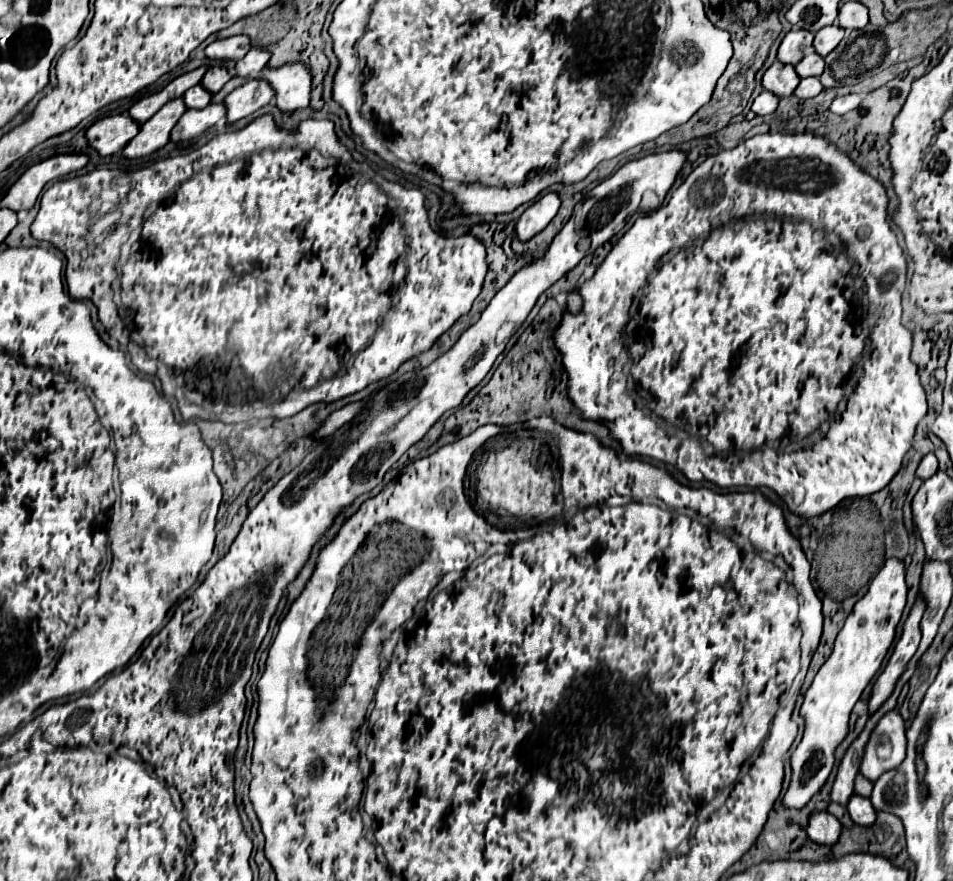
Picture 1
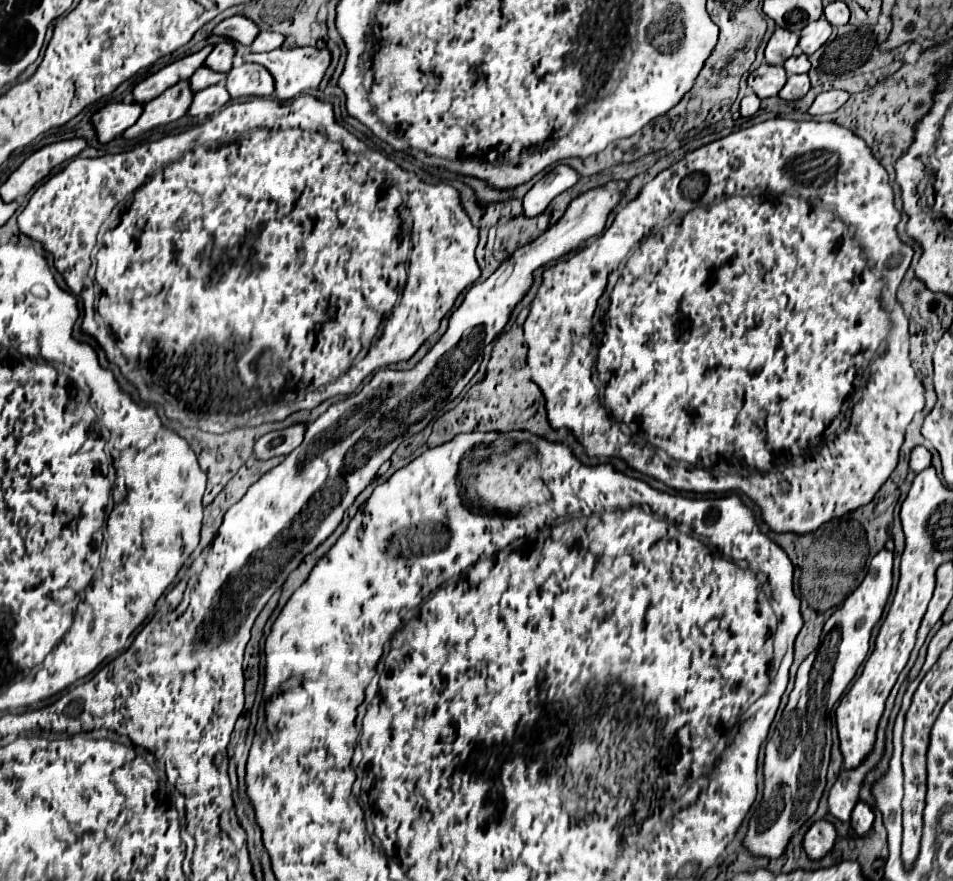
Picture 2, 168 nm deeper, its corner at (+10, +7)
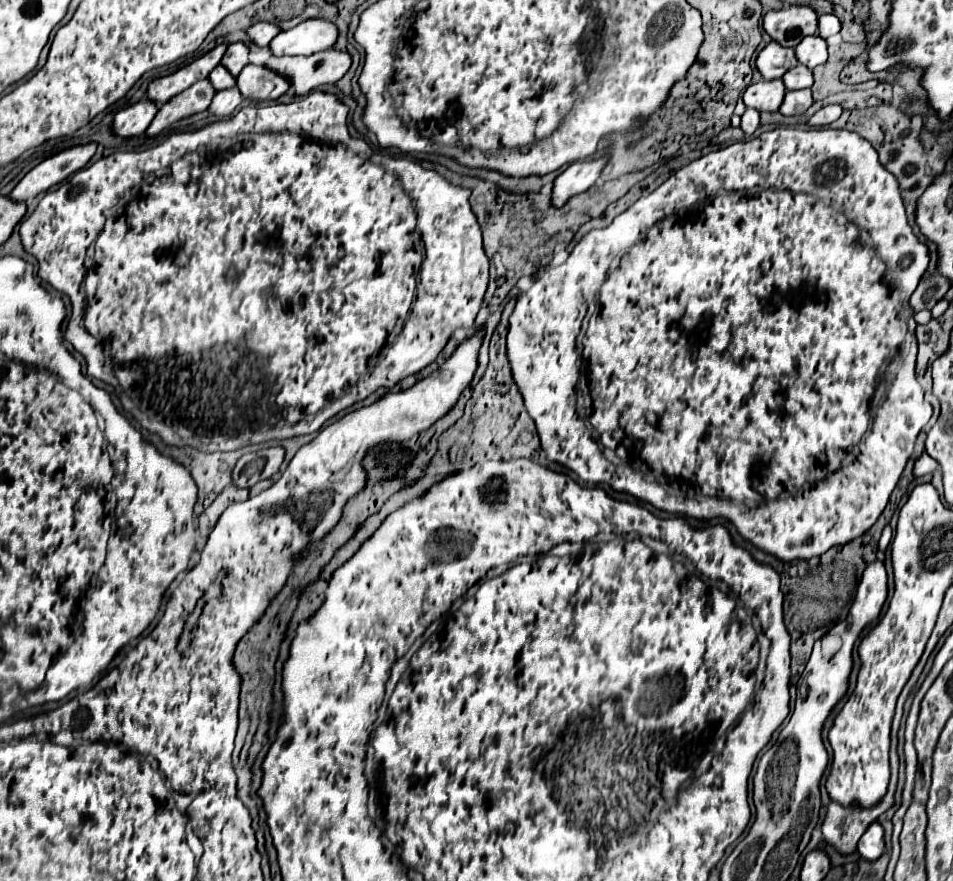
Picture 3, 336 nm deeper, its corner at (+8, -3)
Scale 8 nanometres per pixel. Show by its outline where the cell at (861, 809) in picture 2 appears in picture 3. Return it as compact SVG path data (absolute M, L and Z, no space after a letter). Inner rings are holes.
M871 824L869 826L869 830L865 832L865 836L859 840L859 848L857 850L869 862L875 862L885 852L881 824Z

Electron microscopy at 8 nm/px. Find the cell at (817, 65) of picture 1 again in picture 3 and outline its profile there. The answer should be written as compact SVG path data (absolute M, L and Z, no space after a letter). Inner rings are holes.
M797 64L797 66L791 68L789 72L785 72L783 84L785 84L787 90L803 90L803 88L811 88L811 84L813 84L813 74L811 74L811 70L805 68L803 64Z

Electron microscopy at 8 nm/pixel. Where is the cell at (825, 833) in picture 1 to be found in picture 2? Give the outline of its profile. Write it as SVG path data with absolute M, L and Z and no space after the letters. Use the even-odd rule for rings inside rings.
M817 820L817 822L813 822L813 826L803 836L803 848L805 848L809 858L819 860L833 848L835 838L837 838L835 826L827 820Z

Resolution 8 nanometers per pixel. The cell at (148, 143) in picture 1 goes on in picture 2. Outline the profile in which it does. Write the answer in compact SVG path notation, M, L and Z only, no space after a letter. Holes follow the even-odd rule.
M179 82L167 88L167 92L163 92L159 98L143 104L141 118L127 132L123 132L123 138L127 140L137 138L147 130L153 130L157 126L163 126L181 118L187 112L191 98L193 98L193 92L189 88L189 82Z

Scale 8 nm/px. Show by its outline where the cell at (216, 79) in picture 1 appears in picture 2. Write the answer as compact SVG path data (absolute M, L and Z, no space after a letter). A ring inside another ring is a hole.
M221 42L213 48L213 52L207 56L205 60L205 66L211 68L213 72L223 72L227 74L231 70L231 62L233 62L233 54L235 54L235 48L231 42Z

